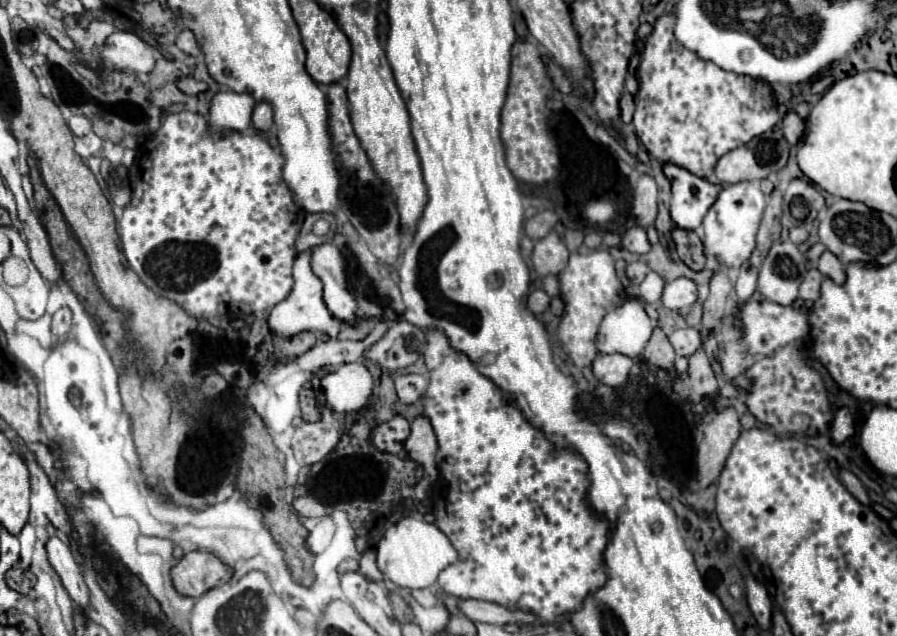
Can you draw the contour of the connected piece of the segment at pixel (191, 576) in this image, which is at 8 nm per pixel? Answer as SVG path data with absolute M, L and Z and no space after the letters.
M188 552L172 568L174 588L184 596L200 596L210 586L220 586L232 578L232 568L210 552Z

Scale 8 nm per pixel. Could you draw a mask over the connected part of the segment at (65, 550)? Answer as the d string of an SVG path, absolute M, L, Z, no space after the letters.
M50 536L50 540L46 542L46 550L48 550L48 560L52 564L52 568L60 574L64 588L68 590L70 598L76 602L76 606L82 612L88 612L88 588L82 576L82 568L80 564L74 560L74 554L70 550L70 546L66 542L62 542L58 536Z

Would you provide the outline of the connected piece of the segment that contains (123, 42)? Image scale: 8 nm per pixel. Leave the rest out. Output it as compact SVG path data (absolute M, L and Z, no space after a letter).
M118 30L108 36L102 52L102 60L116 70L130 70L136 74L150 74L156 58L154 48L144 42L136 32Z

